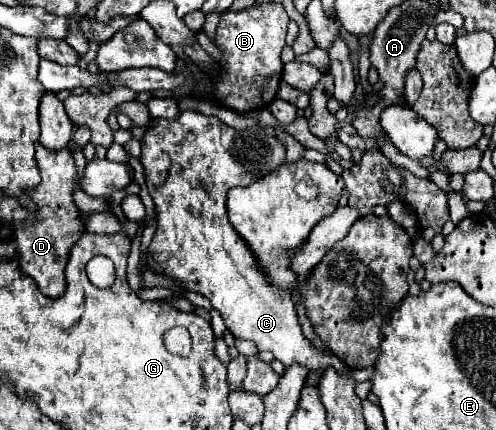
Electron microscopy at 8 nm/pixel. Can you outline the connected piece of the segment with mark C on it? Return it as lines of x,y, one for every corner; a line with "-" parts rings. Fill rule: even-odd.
182,111
178,119
152,119
152,127
142,139
142,165
146,173
146,185
158,209
158,229
148,247
148,267
158,275
168,275
188,291
196,291
210,299
212,307
220,311
228,331
236,339
250,339
256,343
258,351
272,351
278,361
290,367
294,361
306,365
308,369
334,367
344,375
352,375
356,381
366,381
374,375
374,365
368,369
348,369
336,355
318,351
302,333
296,319
294,303
288,291
272,287
266,283
254,255
246,249
246,243
238,239
238,233
228,223
226,215
226,193
232,187
248,187
250,183
270,175
280,165
286,163
286,147
276,139
266,135
262,129
236,131
216,117
206,117
196,111

